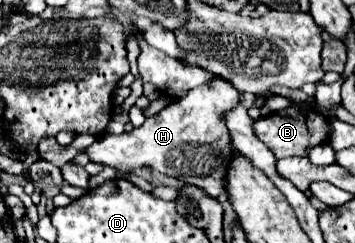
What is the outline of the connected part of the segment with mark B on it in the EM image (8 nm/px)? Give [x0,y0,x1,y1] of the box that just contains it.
[256,106,328,158]

